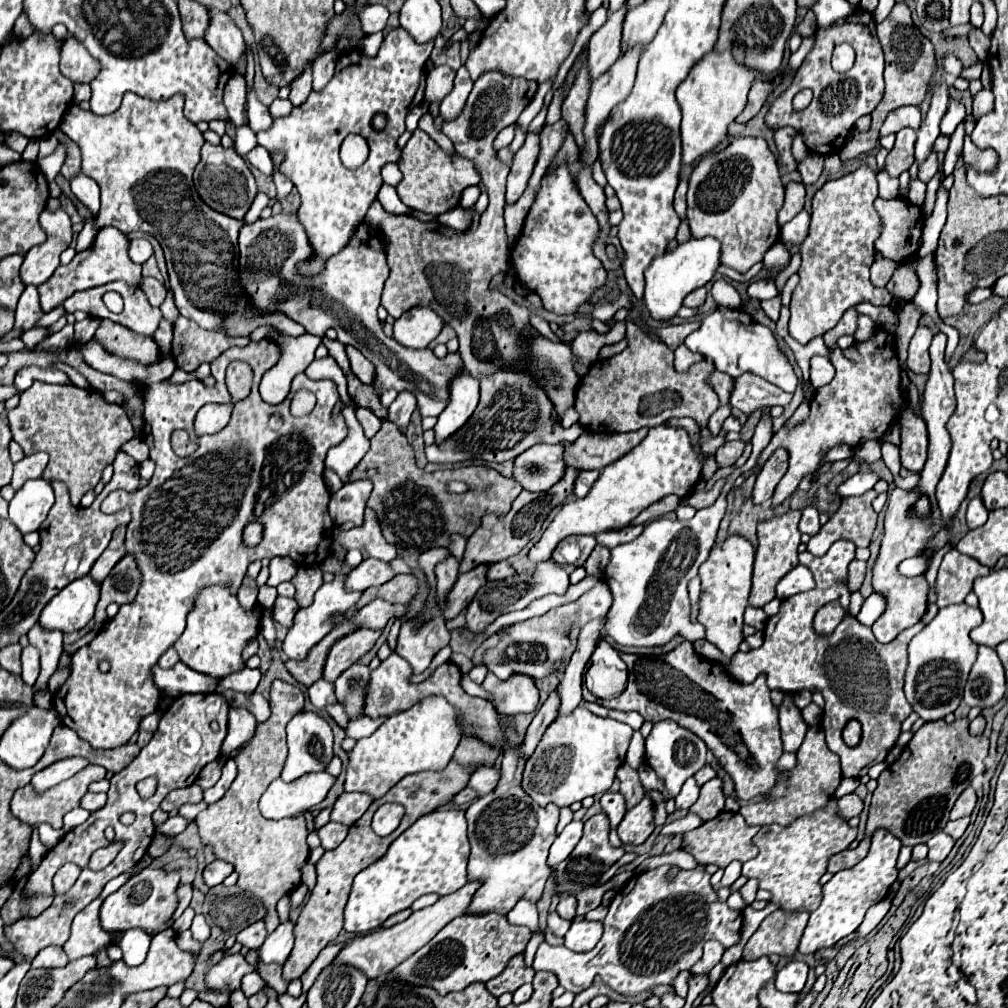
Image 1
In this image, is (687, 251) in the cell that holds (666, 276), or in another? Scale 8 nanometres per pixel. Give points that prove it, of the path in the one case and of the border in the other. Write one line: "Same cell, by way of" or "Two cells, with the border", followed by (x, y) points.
Same cell, by way of (671, 269)

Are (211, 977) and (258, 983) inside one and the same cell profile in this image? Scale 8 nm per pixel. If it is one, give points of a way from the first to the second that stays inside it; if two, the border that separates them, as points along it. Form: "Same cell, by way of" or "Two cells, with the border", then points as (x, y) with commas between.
Two cells, with the border (240, 989), (242, 978), (245, 975), (254, 972)

